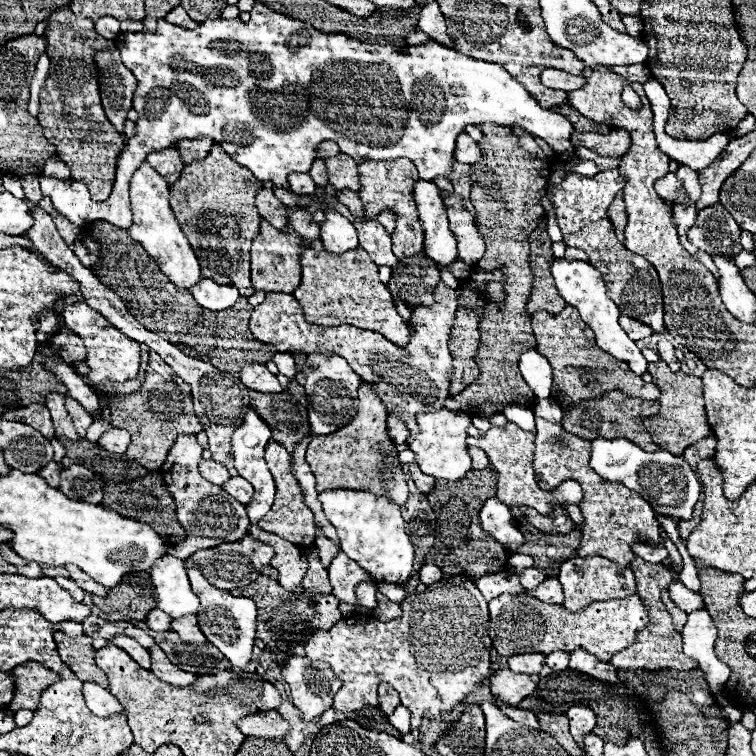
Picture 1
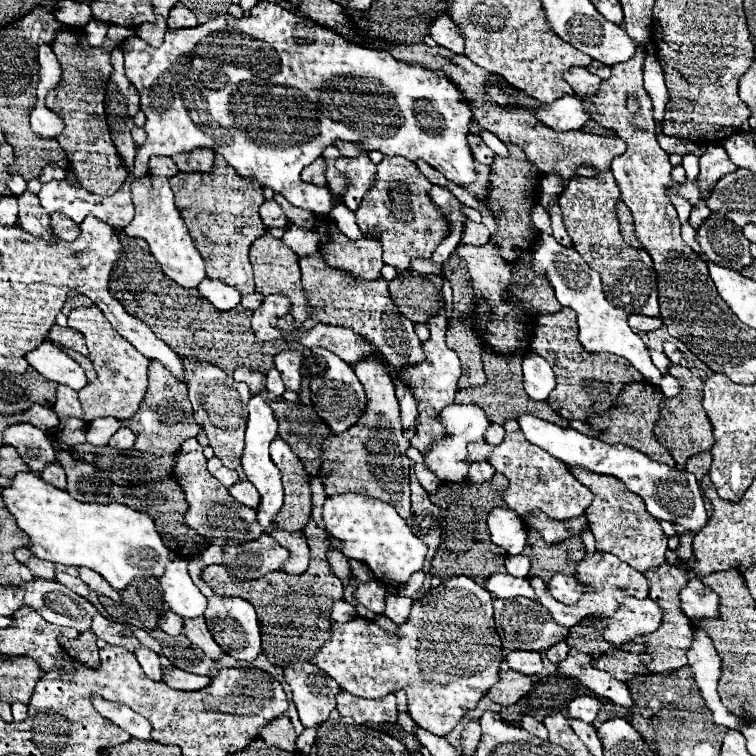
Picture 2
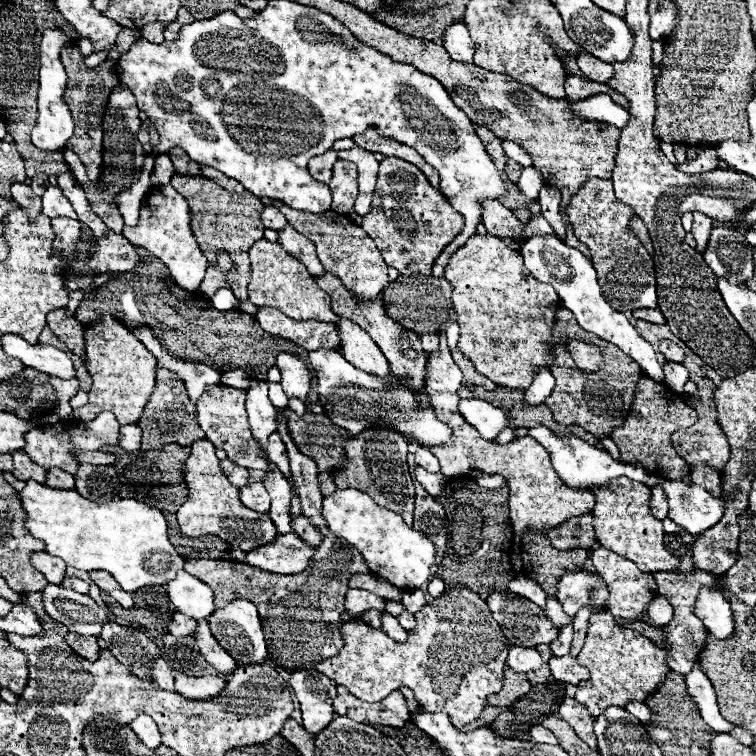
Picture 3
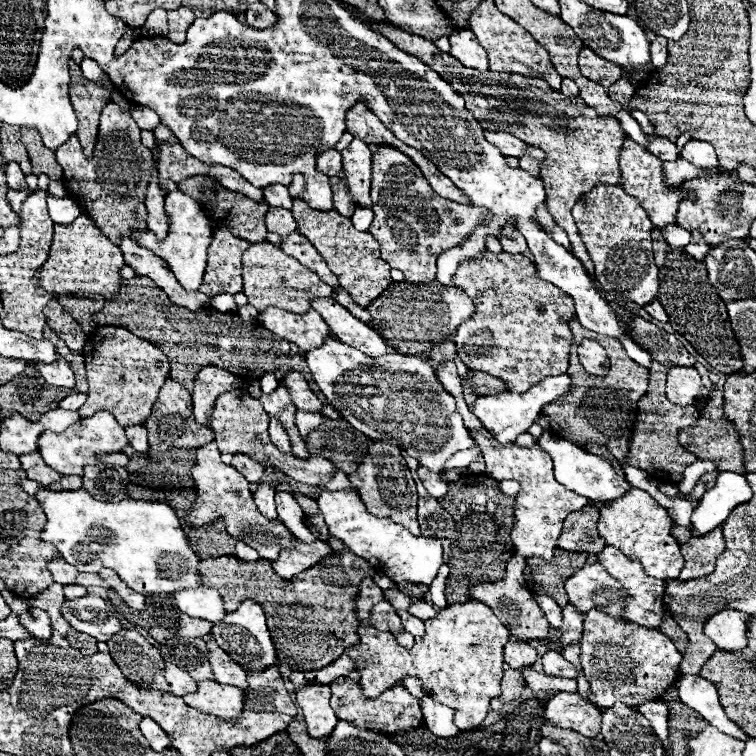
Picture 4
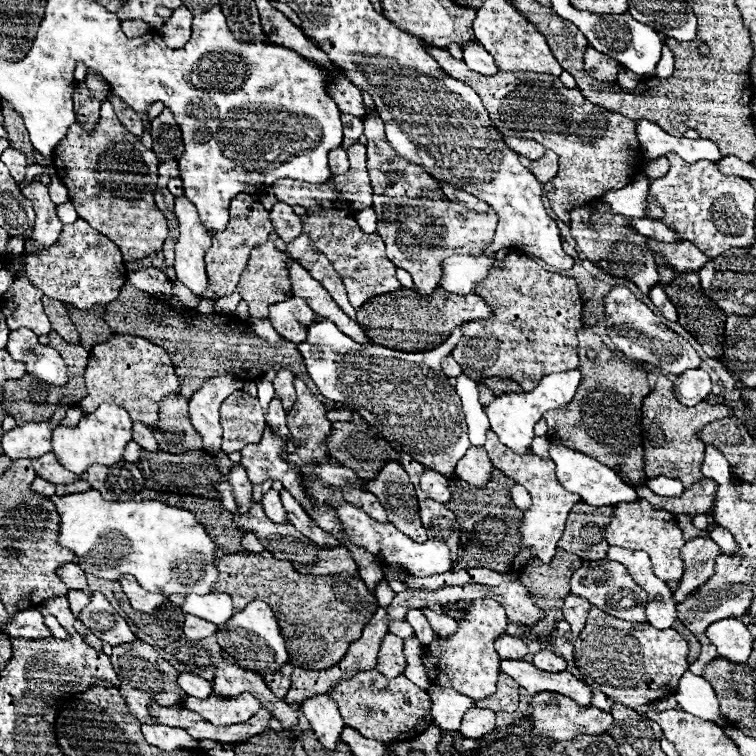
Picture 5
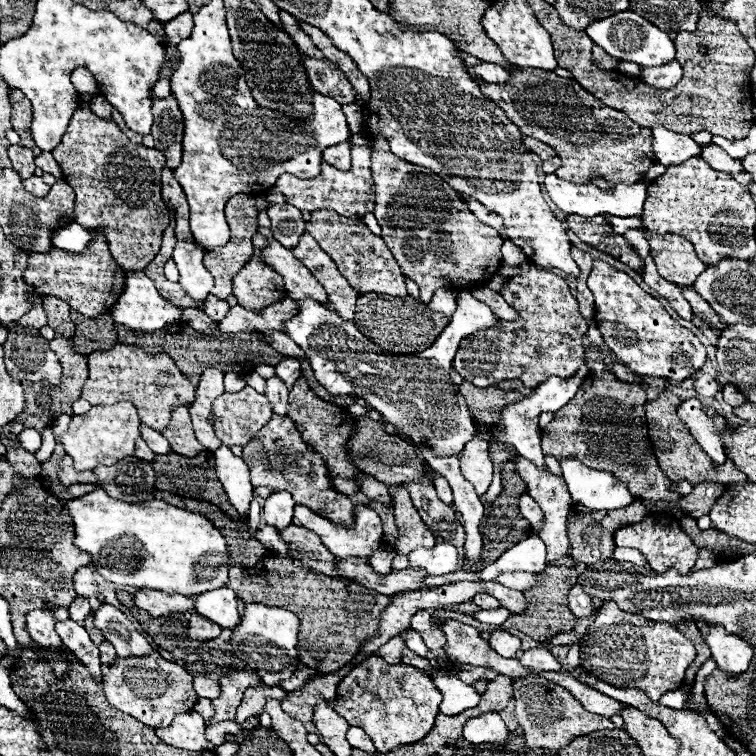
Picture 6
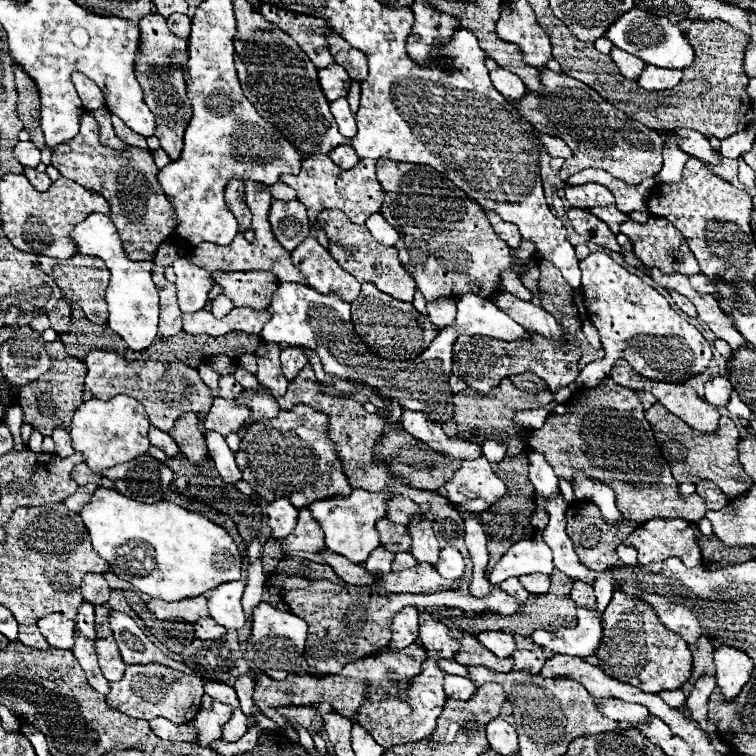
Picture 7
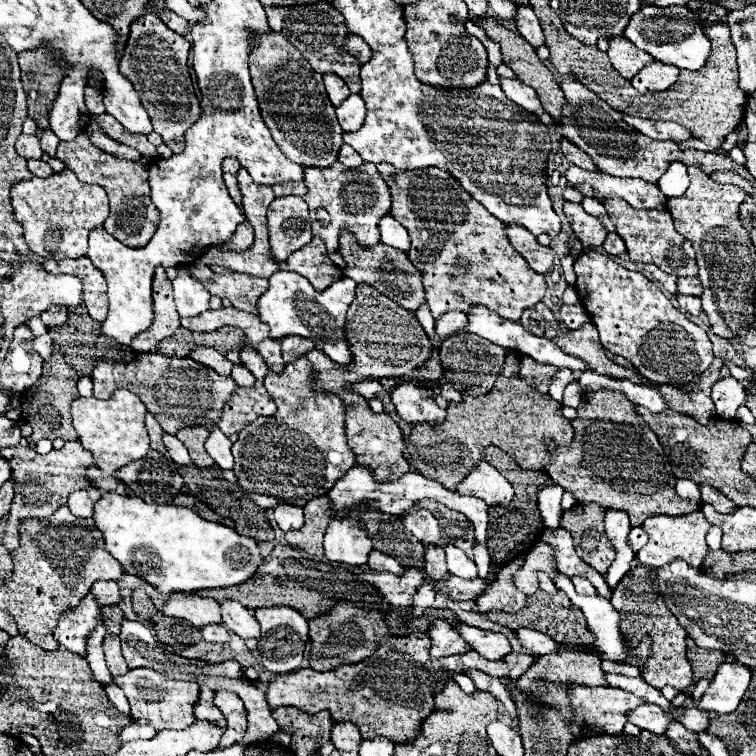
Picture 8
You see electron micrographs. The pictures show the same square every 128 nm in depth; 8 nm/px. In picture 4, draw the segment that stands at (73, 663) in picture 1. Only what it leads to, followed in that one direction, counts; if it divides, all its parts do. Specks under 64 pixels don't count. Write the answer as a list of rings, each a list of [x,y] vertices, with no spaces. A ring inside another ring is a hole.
[[[70,628],[68,634],[66,634],[66,638],[68,638],[70,646],[74,646],[76,650],[80,650],[80,652],[84,652],[84,654],[96,654],[96,652],[98,652],[98,648],[96,648],[98,640],[92,638],[92,636],[88,636],[88,634],[82,634],[82,632]]]

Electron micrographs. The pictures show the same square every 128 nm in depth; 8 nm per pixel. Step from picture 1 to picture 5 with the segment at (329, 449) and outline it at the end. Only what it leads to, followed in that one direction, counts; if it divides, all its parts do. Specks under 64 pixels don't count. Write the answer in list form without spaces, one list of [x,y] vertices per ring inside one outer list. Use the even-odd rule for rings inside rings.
[[[288,260],[288,270],[290,270],[290,282],[292,282],[294,296],[306,300],[308,306],[318,316],[324,316],[326,320],[332,320],[344,334],[352,336],[356,342],[360,342],[360,344],[370,342],[368,336],[364,334],[364,330],[360,328],[360,324],[350,320],[338,308],[338,304],[332,300],[332,296],[318,284],[318,280],[314,280],[296,260]],[[388,462],[380,470],[378,478],[368,480],[368,492],[378,496],[378,500],[388,512],[390,522],[402,534],[406,534],[416,542],[428,540],[426,530],[418,516],[418,500],[416,500],[414,486],[400,464]]]

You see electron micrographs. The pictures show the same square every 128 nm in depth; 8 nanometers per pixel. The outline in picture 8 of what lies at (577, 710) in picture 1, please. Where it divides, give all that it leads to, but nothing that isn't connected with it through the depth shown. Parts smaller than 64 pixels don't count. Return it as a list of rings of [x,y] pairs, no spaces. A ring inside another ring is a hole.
[[[650,566],[632,568],[620,580],[620,584],[614,588],[610,602],[622,616],[620,628],[624,632],[624,636],[628,636],[628,640],[636,642],[644,634],[650,634],[654,640],[652,656],[644,662],[642,678],[654,688],[674,686],[674,688],[682,690],[682,688],[692,686],[692,682],[694,682],[692,668],[686,660],[686,636],[688,636],[688,632],[684,632],[684,628],[680,626],[676,616],[668,610],[664,596],[660,594],[660,588],[656,584],[656,576],[658,576],[656,568],[650,568]]]

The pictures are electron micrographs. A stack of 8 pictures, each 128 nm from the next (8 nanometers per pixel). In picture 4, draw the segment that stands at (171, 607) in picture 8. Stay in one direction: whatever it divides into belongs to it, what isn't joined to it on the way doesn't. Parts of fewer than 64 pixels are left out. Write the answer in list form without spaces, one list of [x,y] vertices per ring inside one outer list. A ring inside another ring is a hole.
[[[110,568],[100,570],[100,578],[104,578],[104,580],[110,584],[110,588],[114,588],[114,590],[118,592],[118,596],[120,596],[130,608],[134,608],[134,610],[144,610],[144,608],[146,608],[146,596],[134,592],[132,588],[128,588],[128,586],[118,578],[118,574],[112,572]]]

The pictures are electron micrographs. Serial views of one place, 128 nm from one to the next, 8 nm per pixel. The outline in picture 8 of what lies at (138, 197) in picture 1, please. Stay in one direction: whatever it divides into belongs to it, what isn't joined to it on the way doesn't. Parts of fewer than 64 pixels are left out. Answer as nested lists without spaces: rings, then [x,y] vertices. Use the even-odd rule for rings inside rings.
[[[186,268],[178,270],[178,278],[172,284],[174,284],[174,300],[180,318],[194,318],[210,310],[208,290],[196,278],[192,278]]]

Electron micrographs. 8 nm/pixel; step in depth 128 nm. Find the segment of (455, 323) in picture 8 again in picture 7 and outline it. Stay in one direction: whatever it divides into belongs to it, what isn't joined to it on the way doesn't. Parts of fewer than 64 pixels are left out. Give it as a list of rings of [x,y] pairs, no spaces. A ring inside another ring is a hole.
[[[440,298],[428,304],[428,320],[438,328],[450,326],[456,320],[456,302],[454,298]]]

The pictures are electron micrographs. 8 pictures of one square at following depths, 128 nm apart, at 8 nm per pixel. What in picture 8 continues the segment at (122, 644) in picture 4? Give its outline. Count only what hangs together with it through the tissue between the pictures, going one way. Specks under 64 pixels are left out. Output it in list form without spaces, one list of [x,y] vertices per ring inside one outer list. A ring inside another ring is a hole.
[[[134,668],[124,676],[116,676],[114,684],[120,686],[128,696],[132,720],[136,724],[154,726],[160,732],[160,730],[180,730],[196,720],[192,712],[200,694],[200,686],[196,682],[176,682],[150,668]]]

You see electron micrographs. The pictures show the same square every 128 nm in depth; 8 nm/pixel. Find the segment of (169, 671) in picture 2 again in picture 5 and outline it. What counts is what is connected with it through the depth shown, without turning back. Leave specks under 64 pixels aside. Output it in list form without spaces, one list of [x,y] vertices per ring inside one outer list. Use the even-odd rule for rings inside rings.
[[[248,692],[228,698],[228,700],[220,700],[220,696],[216,694],[212,694],[208,700],[196,700],[188,696],[184,700],[184,706],[200,714],[204,720],[208,720],[214,726],[230,726],[230,724],[244,722],[262,708],[260,700],[256,700]]]

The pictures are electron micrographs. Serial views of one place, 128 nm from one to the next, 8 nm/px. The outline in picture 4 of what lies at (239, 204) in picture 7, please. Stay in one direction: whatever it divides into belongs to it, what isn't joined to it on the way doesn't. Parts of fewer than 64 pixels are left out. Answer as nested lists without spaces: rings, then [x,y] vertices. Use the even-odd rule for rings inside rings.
[[[218,228],[208,248],[208,266],[200,292],[214,298],[242,290],[242,254],[252,242],[238,238],[228,228]]]

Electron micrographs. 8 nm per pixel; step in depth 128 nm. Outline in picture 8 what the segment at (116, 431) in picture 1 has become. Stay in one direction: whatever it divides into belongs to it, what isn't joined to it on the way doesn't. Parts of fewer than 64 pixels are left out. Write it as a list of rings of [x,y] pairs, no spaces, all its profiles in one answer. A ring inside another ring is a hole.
[[[164,434],[162,440],[164,440],[164,446],[166,446],[166,450],[168,450],[168,456],[170,456],[172,460],[176,460],[176,464],[182,464],[182,466],[194,466],[194,462],[192,462],[190,456],[188,456],[186,446],[184,446],[176,436]]]

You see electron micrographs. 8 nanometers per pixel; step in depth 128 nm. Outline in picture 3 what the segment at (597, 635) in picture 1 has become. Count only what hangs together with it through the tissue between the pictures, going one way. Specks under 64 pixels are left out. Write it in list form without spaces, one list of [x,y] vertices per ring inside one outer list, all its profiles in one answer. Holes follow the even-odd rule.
[[[492,592],[486,598],[486,604],[510,644],[532,648],[538,644],[550,644],[558,636],[558,628],[546,618],[546,614],[520,594]],[[656,596],[656,600],[652,600],[652,604],[648,606],[648,616],[644,616],[642,622],[652,624],[652,626],[664,626],[672,620],[672,606],[664,596]]]

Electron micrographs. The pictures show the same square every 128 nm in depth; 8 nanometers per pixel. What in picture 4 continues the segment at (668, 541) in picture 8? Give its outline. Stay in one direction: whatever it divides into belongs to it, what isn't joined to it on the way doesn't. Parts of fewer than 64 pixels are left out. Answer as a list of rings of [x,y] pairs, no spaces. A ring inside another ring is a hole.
[[[632,488],[624,498],[600,506],[598,532],[606,540],[606,544],[620,548],[626,556],[640,558],[646,574],[658,580],[676,578],[684,564],[684,558],[680,554],[680,544],[670,534],[672,526],[674,522],[668,516],[666,508],[660,506],[648,492],[640,488]]]

